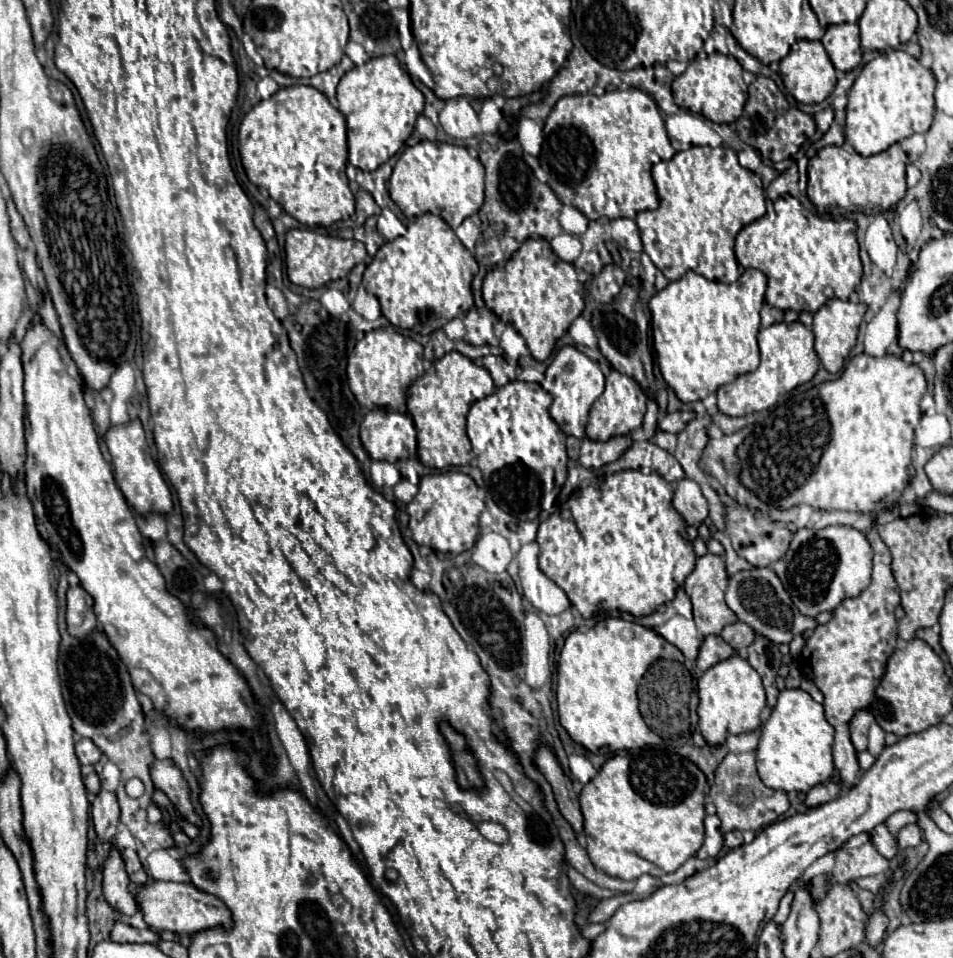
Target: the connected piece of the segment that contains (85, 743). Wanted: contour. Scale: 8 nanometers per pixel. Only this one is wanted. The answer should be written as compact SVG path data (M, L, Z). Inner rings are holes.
M81 739L75 745L75 751L77 751L81 765L95 765L101 759L101 751L95 747L95 743L91 743L91 739Z

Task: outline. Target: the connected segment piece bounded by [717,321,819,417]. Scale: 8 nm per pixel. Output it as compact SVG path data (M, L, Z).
M801 321L795 323L773 323L771 327L763 327L757 335L761 349L761 363L753 373L739 375L733 383L717 389L717 407L721 413L729 417L747 415L753 411L769 409L777 395L793 391L797 385L811 381L819 369L819 357L813 349L813 331L807 329Z

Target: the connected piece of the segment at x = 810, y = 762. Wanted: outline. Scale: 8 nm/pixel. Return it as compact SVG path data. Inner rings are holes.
M783 689L769 721L761 729L757 747L757 771L763 783L785 793L807 793L819 783L827 783L833 775L833 727L825 719L823 705L801 689Z

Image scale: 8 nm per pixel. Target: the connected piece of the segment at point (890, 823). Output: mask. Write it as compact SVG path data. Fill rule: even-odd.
M899 810L892 814L885 823L887 823L887 829L893 833L893 837L897 840L897 834L899 830L905 826L908 822L916 822L917 816L912 811Z

